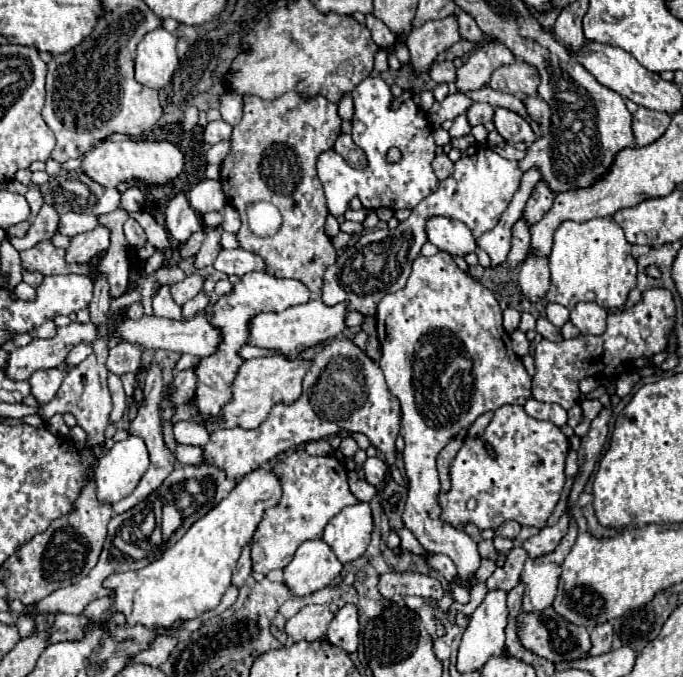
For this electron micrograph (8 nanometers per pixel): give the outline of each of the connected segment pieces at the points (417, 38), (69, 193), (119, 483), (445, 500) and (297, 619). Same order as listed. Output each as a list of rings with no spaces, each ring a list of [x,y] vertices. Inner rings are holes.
[[[455,14],[441,20],[429,20],[419,30],[413,30],[407,36],[405,44],[411,52],[411,64],[415,72],[427,72],[435,56],[445,52],[449,46],[453,46],[459,40],[461,36]]]
[[[61,170],[51,178],[45,194],[45,186],[41,186],[41,194],[45,204],[53,206],[59,214],[69,210],[85,212],[85,214],[107,214],[119,208],[121,194],[115,188],[103,188],[93,182],[81,170],[65,172]]]
[[[129,436],[97,462],[95,488],[97,498],[103,504],[115,504],[129,496],[139,484],[141,476],[149,468],[149,454],[145,442],[137,436]]]
[[[501,406],[495,410],[485,434],[479,438],[465,438],[451,462],[451,492],[439,496],[443,520],[455,528],[461,528],[463,522],[477,522],[479,530],[495,530],[505,520],[543,528],[565,484],[563,470],[567,452],[569,440],[555,424],[531,418],[521,406]],[[485,442],[493,446],[495,458],[485,452]],[[469,498],[477,502],[473,510],[467,508]]]
[[[309,604],[287,620],[285,632],[293,638],[293,642],[323,640],[331,620],[333,620],[333,612],[329,604]]]

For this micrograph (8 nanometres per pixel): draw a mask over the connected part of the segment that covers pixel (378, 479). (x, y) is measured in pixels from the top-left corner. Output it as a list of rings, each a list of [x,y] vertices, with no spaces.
[[[375,456],[375,458],[367,458],[367,460],[365,460],[363,470],[365,470],[367,482],[373,484],[373,486],[379,486],[379,484],[383,482],[385,474],[387,474],[387,464]]]

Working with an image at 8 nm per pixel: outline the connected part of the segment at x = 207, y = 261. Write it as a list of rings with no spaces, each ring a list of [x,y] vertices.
[[[209,228],[209,230],[207,230],[207,238],[203,240],[203,246],[201,246],[199,254],[195,254],[195,260],[193,260],[195,268],[203,270],[203,268],[211,266],[211,264],[215,262],[217,254],[219,254],[219,250],[221,250],[221,242],[219,242],[219,232],[217,232],[215,228]]]

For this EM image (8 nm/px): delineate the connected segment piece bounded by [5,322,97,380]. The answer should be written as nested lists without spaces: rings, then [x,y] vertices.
[[[71,322],[69,326],[57,328],[57,334],[53,338],[33,340],[31,344],[11,352],[5,372],[13,380],[29,380],[29,376],[39,368],[55,368],[63,364],[75,344],[91,344],[95,338],[97,326],[93,322]]]

